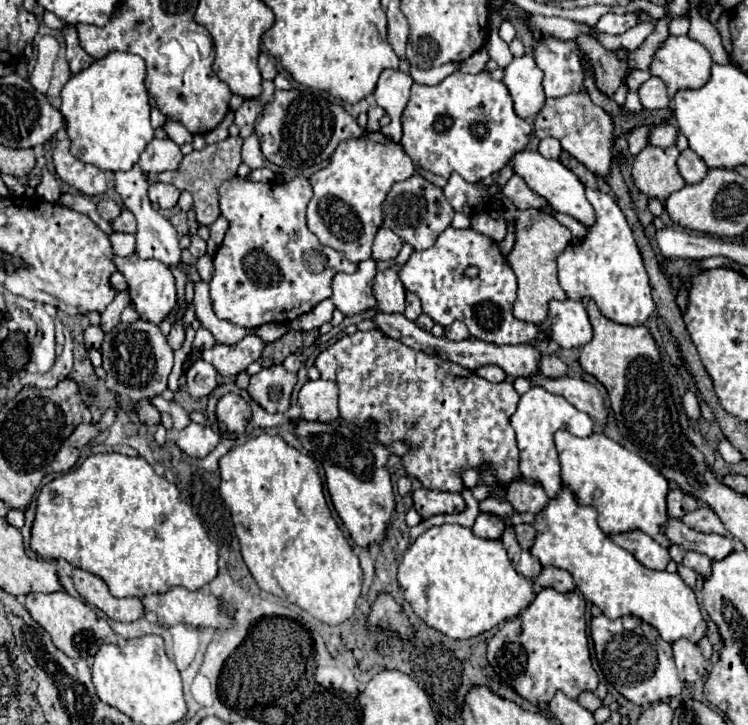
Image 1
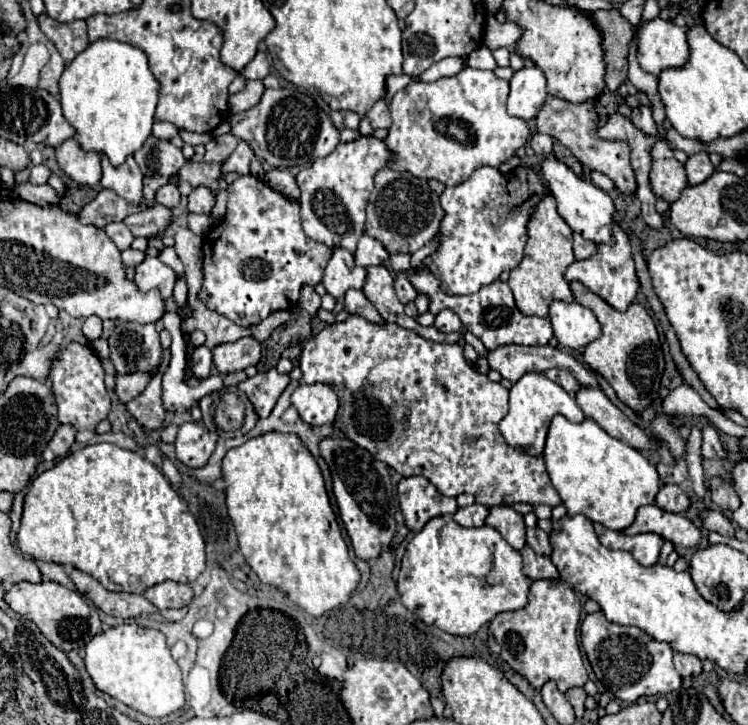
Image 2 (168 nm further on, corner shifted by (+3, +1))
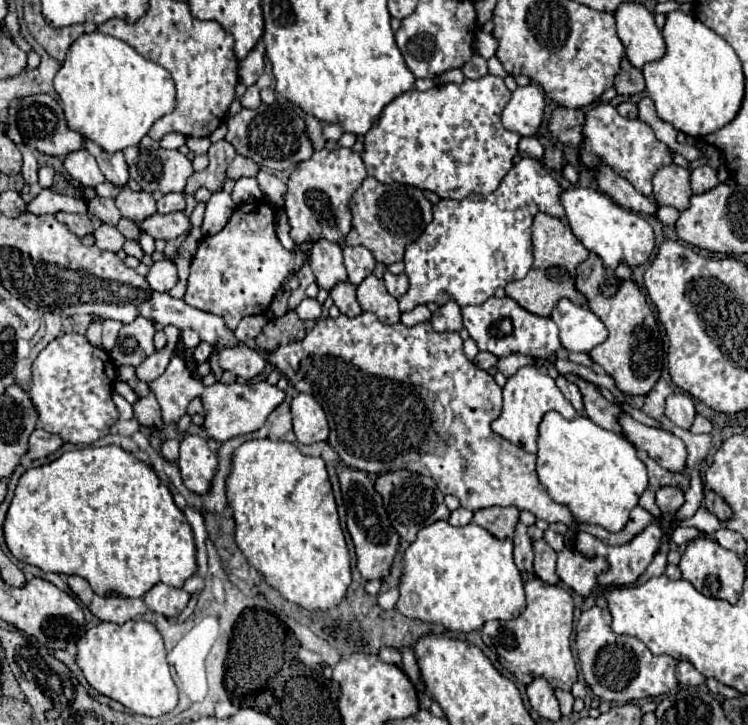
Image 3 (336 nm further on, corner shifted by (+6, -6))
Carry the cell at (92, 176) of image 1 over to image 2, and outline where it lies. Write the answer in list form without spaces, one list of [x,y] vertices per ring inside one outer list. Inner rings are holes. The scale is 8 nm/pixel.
[[[75,138],[65,140],[57,148],[57,164],[77,184],[95,186],[101,180],[101,160],[99,160],[99,154],[83,152],[77,146]]]

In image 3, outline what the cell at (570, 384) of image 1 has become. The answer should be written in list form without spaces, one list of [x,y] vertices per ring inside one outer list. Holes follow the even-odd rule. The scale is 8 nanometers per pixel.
[[[622,413],[622,429],[636,449],[648,453],[664,469],[672,473],[686,469],[686,445],[674,433],[666,433],[660,427],[646,427],[626,413]]]

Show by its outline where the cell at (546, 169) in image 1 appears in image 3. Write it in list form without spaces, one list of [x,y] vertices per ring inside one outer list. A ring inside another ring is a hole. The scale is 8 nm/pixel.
[[[582,187],[566,189],[560,199],[566,209],[572,233],[582,241],[582,245],[588,251],[596,253],[608,269],[616,269],[618,265],[628,265],[634,269],[650,259],[656,247],[656,237],[650,223],[642,215],[626,211],[618,203],[614,203],[608,195],[594,189],[582,189]]]

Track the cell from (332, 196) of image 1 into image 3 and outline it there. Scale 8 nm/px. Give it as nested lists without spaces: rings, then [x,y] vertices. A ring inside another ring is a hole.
[[[336,149],[336,151],[316,151],[310,159],[300,161],[296,169],[290,173],[286,181],[286,195],[284,195],[284,209],[290,223],[290,237],[296,245],[308,239],[328,239],[328,241],[342,241],[350,231],[350,197],[354,189],[366,179],[366,165],[360,153],[352,149]]]

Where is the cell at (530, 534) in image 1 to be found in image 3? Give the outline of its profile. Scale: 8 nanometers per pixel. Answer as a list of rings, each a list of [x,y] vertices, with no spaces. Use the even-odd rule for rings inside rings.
[[[544,539],[534,541],[534,575],[550,585],[560,583],[556,575],[556,551]]]

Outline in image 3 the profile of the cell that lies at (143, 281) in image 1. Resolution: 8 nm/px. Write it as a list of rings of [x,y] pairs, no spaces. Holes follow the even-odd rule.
[[[156,261],[150,267],[150,273],[148,273],[146,279],[148,279],[148,283],[150,283],[150,287],[154,291],[166,293],[166,291],[170,291],[178,283],[176,265],[172,261]]]

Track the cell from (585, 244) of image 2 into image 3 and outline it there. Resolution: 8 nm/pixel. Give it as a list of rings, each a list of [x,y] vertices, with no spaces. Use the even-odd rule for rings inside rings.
[[[594,253],[578,267],[576,275],[576,289],[588,297],[590,309],[604,321],[610,335],[604,343],[596,345],[590,351],[590,357],[596,365],[600,365],[610,377],[614,377],[620,391],[628,395],[646,395],[658,381],[662,371],[662,335],[660,327],[656,323],[656,317],[652,309],[646,303],[644,293],[638,289],[638,285],[632,279],[614,279],[610,271],[604,267],[602,259]],[[618,283],[618,291],[612,297],[606,297],[600,293],[600,287]]]

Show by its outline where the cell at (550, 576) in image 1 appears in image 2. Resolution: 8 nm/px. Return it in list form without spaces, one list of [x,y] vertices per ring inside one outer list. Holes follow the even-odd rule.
[[[529,546],[521,550],[521,556],[523,556],[523,572],[527,578],[531,580],[557,580],[559,578],[559,572],[553,566],[549,556],[539,556]]]

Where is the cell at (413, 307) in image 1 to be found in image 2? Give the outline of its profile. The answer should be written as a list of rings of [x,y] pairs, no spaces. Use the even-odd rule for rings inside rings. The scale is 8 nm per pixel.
[[[399,274],[399,276],[395,278],[395,292],[397,292],[397,298],[399,298],[403,304],[413,302],[413,300],[417,298],[417,292],[413,290],[413,286],[411,286],[411,282],[405,278],[405,274]]]

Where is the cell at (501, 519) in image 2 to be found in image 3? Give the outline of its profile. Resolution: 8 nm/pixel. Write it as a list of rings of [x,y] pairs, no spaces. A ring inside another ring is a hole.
[[[494,505],[494,507],[474,511],[472,523],[482,525],[496,537],[510,537],[510,533],[514,533],[514,525],[518,523],[518,515],[520,515],[520,511],[514,507]]]

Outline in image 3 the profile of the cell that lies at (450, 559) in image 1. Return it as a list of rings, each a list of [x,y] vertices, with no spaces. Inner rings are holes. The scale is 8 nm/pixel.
[[[436,521],[418,531],[414,543],[404,551],[404,571],[400,579],[400,599],[396,609],[406,615],[426,623],[440,623],[450,631],[470,633],[478,631],[486,621],[492,619],[514,619],[526,609],[524,599],[524,579],[514,565],[512,557],[512,541],[498,539],[490,531],[480,525],[468,523],[462,527],[454,527],[448,521]],[[410,591],[418,595],[418,599],[410,599]]]

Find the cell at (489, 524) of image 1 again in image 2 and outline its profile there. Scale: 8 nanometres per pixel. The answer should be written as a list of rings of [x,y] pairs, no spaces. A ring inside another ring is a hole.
[[[471,504],[465,508],[459,508],[453,516],[453,520],[465,528],[479,528],[485,526],[485,520],[489,516],[489,506],[483,504]]]

